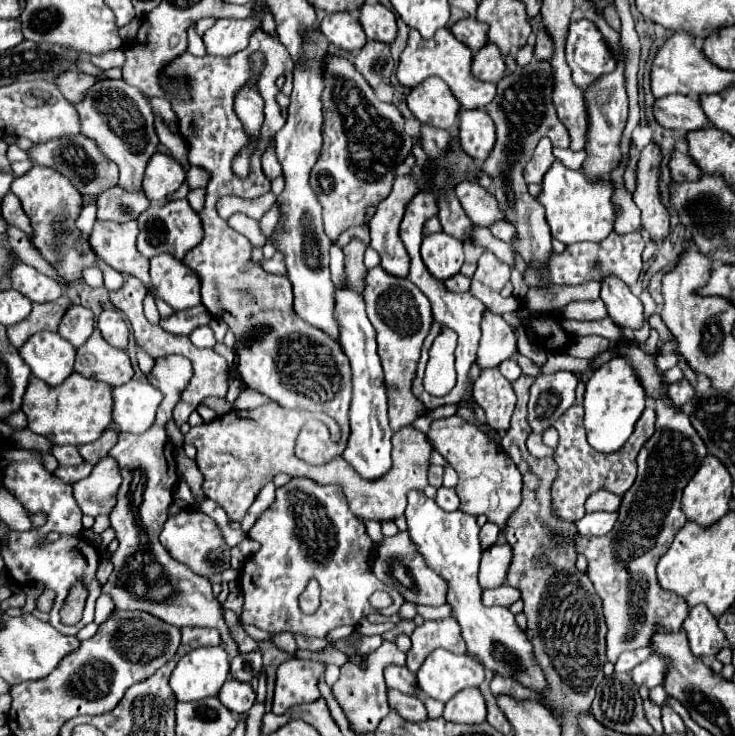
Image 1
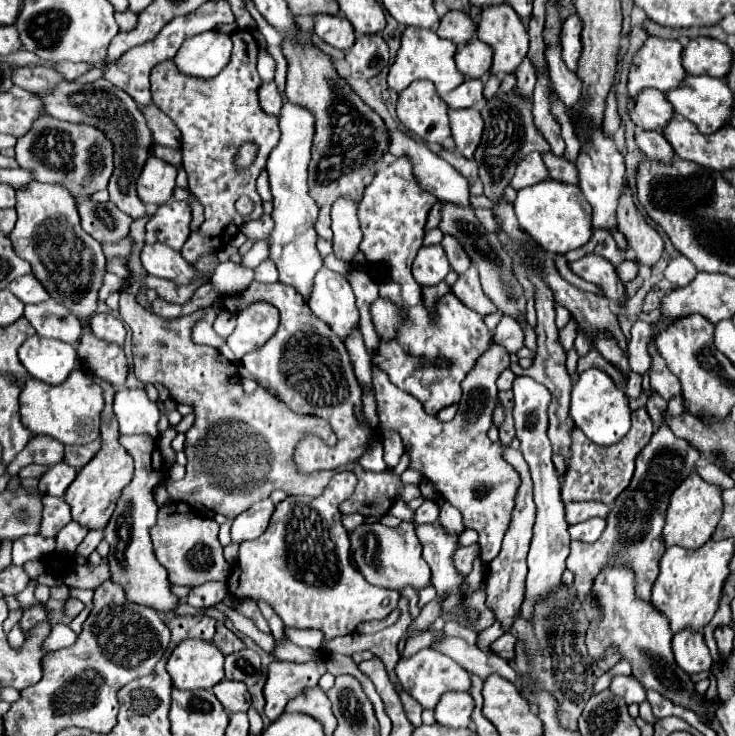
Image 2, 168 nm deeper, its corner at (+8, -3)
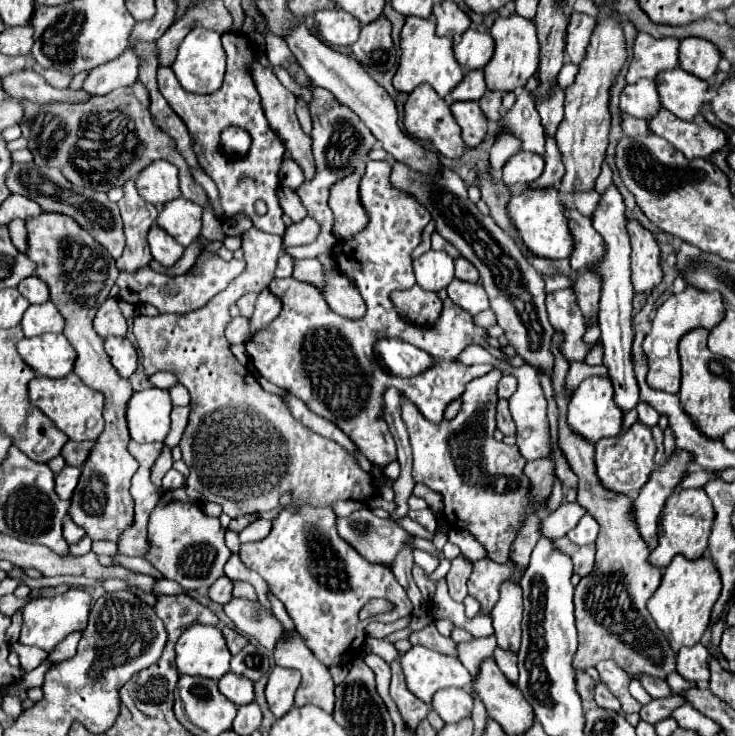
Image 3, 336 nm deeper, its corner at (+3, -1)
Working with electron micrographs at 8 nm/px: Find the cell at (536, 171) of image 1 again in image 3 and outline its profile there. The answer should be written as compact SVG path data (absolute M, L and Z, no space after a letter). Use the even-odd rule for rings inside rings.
M520 150L512 160L502 170L502 180L506 186L514 184L530 184L538 180L544 172L544 158L534 154L534 152L524 152Z

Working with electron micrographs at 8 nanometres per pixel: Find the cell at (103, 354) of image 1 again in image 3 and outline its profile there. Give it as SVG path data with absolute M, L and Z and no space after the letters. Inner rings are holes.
M106 338L104 350L122 378L130 378L134 374L138 364L138 354L128 338Z

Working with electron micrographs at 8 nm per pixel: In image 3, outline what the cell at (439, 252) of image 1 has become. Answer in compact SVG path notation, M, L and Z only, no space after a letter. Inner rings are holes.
M428 250L414 260L416 284L424 290L442 290L454 280L454 260L446 252Z

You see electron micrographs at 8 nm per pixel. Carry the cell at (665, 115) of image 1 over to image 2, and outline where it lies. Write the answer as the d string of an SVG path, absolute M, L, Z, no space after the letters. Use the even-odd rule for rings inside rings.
M641 90L627 102L627 114L643 130L661 130L673 118L673 106L659 90Z

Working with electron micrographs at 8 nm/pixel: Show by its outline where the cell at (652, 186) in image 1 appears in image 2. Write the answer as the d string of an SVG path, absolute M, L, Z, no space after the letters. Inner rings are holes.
M625 190L625 194L621 194L619 198L617 224L619 232L625 234L631 250L635 250L637 264L645 264L651 268L663 254L663 240L657 230L649 226L647 220L639 214L629 190Z

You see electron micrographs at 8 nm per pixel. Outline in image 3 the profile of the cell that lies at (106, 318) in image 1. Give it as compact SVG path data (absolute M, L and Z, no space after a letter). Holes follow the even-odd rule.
M108 298L100 308L94 318L94 330L102 336L126 336L126 320L118 308L118 302Z

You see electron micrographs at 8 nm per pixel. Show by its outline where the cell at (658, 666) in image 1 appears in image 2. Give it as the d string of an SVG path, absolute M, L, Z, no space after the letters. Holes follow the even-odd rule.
M613 676L611 692L617 694L619 698L623 698L627 702L627 706L641 704L645 700L643 686L635 678L627 678L627 676Z

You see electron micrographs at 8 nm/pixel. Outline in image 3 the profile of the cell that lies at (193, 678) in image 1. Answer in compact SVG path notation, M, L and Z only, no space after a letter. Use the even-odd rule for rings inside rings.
M196 624L176 642L176 666L180 674L220 680L230 672L230 650L220 628Z

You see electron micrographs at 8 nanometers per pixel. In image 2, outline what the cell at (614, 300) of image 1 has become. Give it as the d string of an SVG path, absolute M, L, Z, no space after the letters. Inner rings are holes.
M587 254L575 262L567 262L567 266L579 278L587 282L595 282L603 288L605 298L613 298L619 304L625 304L625 286L619 282L615 268L599 254Z

